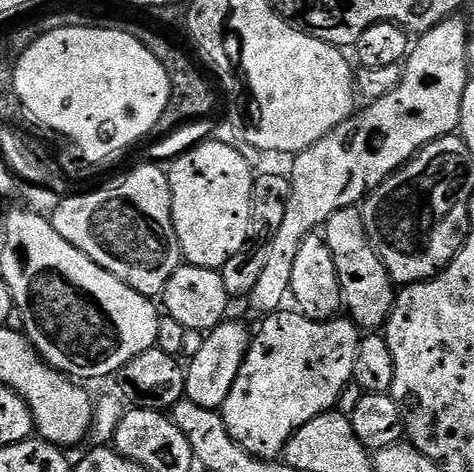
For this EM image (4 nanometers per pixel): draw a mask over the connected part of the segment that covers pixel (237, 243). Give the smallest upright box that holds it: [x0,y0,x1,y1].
[167,138,254,268]

